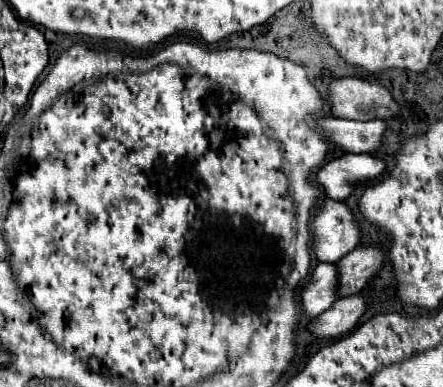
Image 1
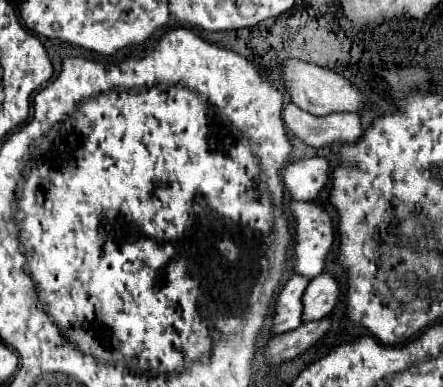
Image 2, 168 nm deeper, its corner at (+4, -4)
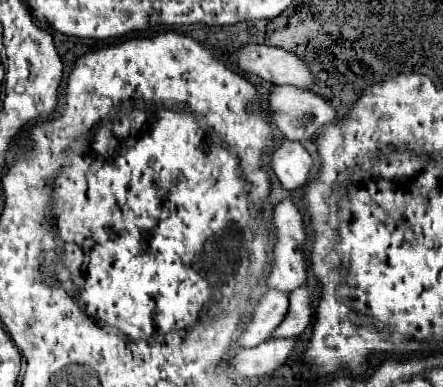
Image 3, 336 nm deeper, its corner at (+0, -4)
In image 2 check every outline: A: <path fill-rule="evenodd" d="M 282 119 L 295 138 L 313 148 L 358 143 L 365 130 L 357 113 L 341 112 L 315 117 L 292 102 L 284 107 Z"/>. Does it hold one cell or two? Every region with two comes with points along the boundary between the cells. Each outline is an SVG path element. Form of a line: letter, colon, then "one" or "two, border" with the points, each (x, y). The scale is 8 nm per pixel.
A: one

